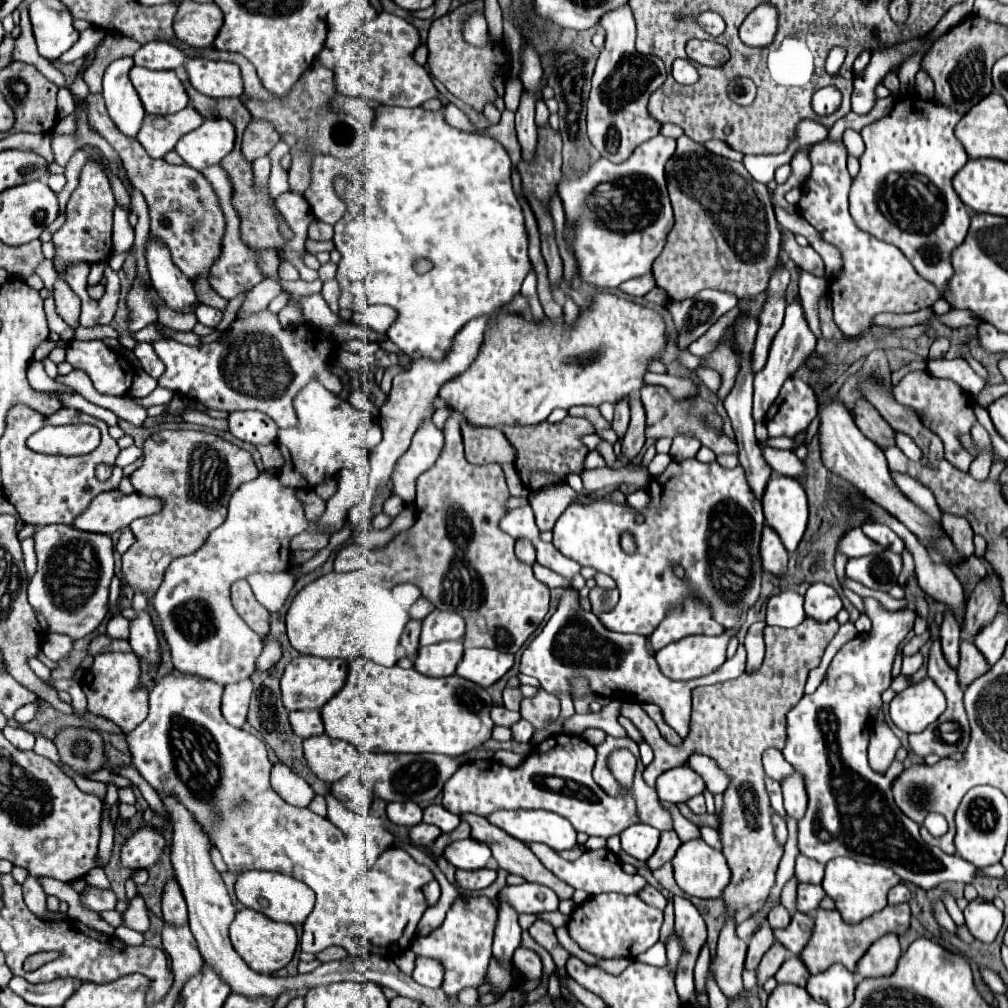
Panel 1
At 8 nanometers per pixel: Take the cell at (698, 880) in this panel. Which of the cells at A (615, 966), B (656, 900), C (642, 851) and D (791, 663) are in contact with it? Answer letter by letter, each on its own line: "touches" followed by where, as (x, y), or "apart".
A: apart
B: apart
C: apart
D: touches (729, 871)

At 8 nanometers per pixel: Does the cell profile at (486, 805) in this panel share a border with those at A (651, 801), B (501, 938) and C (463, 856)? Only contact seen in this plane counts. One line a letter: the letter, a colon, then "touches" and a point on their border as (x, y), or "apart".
A: touches (634, 806)
B: apart
C: apart

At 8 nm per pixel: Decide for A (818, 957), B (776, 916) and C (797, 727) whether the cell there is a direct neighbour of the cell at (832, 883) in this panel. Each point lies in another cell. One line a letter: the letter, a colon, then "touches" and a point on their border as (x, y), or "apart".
A: touches (862, 919)
B: apart
C: touches (868, 863)

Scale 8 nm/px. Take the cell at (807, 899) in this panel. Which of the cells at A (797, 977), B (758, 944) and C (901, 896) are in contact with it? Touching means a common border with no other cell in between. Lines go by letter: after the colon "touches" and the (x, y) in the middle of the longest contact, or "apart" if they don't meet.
A: apart
B: apart
C: apart

